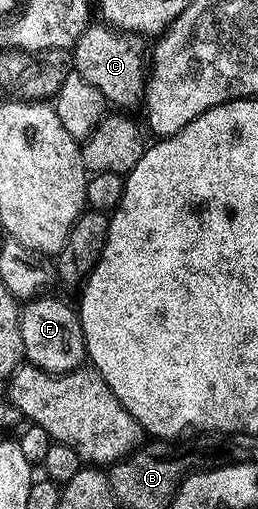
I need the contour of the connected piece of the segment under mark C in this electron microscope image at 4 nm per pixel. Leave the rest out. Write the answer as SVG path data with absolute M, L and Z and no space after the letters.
M102 21L96 23L87 26L86 32L74 42L73 70L84 77L88 85L96 85L96 89L104 93L107 104L116 103L120 106L117 108L130 109L126 107L132 106L137 99L139 102L144 95L144 80L148 74L144 66L144 56L148 47L142 44L145 43L143 36L137 33L120 31Z

